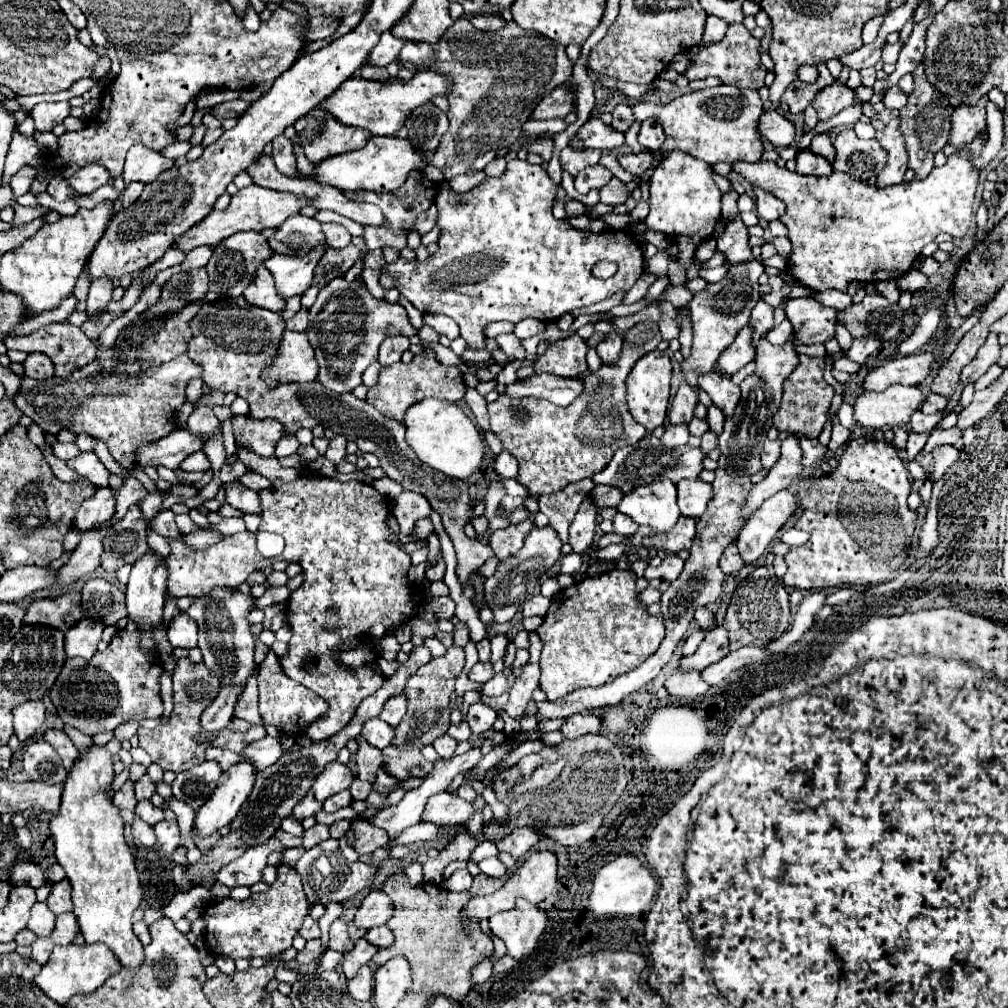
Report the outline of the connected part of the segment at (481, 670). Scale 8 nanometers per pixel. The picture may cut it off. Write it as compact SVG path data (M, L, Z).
M476 662L476 664L472 666L472 670L468 672L468 678L470 678L472 682L480 682L480 684L488 682L492 676L494 676L494 672L492 672L492 662Z

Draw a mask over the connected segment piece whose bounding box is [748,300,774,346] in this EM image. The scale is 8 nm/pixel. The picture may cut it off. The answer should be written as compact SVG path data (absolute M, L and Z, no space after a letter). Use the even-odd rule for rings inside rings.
M760 300L760 302L754 306L754 310L752 310L752 316L750 316L748 324L750 324L750 326L752 326L752 330L754 330L752 346L756 346L756 344L758 344L758 340L760 340L766 332L770 332L770 330L772 330L772 326L774 326L774 320L772 320L772 308L770 308L766 302L762 302L762 300Z

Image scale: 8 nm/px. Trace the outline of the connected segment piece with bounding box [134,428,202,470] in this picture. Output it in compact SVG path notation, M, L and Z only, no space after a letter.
M176 428L168 436L138 448L134 452L134 464L140 464L140 466L162 464L166 468L178 470L180 462L188 454L192 454L200 448L202 448L202 444L200 444L200 440L196 440L196 436L192 436L186 428Z

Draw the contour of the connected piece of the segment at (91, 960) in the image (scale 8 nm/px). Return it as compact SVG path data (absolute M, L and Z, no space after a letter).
M68 944L58 946L52 950L48 962L42 966L40 974L36 976L36 984L42 988L46 996L56 1000L58 1004L66 1004L70 996L74 994L90 994L96 988L100 988L112 974L116 974L122 968L120 960L114 956L114 952L106 944Z

